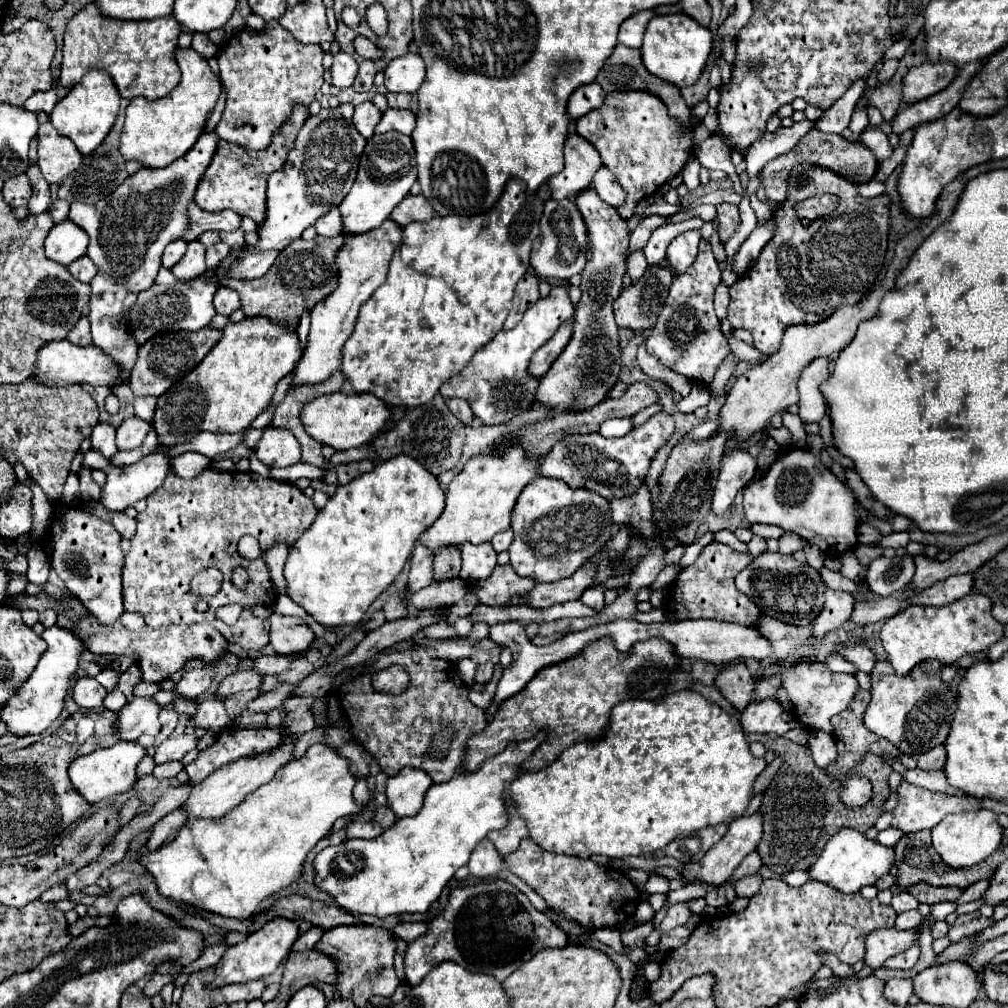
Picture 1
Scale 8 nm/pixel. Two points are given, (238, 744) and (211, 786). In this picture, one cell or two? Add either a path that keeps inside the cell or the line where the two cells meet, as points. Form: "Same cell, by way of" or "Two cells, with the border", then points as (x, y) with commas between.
Two cells, with the border (195, 784), (201, 783), (210, 773), (226, 766), (228, 763), (241, 758), (254, 757), (255, 754), (269, 753), (271, 750), (279, 748), (288, 733)

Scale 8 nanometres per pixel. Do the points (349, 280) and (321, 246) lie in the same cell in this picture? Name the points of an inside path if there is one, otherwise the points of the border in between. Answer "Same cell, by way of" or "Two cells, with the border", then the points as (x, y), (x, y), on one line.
Two cells, with the border (327, 297), (338, 286), (339, 267), (336, 259), (339, 248), (342, 248), (345, 243), (345, 236)

